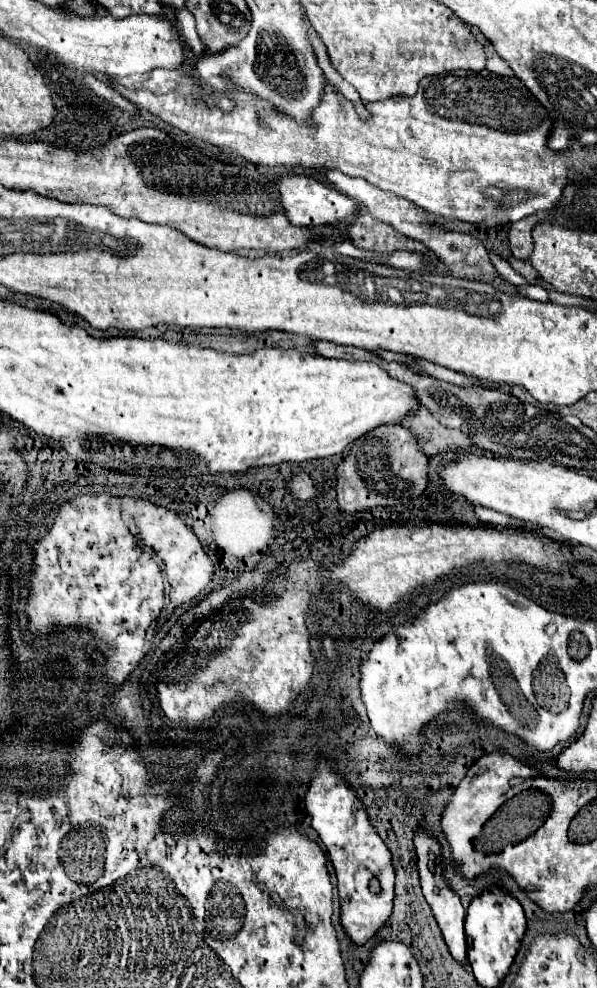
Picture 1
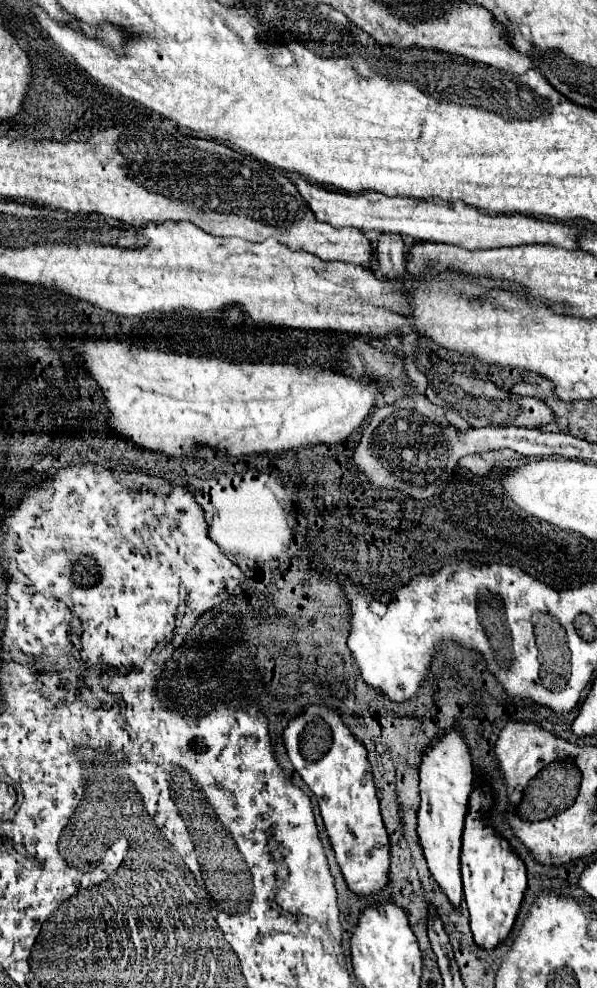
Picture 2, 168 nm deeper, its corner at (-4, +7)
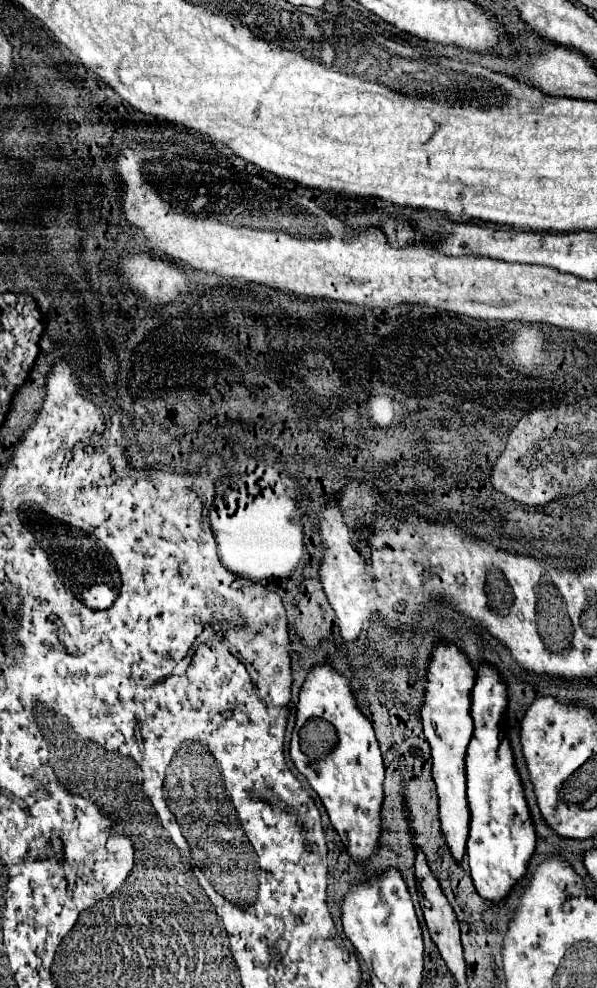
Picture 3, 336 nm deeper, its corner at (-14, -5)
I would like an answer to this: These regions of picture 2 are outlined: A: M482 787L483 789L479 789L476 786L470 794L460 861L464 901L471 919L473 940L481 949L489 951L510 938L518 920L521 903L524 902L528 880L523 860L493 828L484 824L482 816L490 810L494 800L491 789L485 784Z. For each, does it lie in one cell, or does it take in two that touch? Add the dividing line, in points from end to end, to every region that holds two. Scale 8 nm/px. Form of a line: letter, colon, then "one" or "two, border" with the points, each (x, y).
A: one

